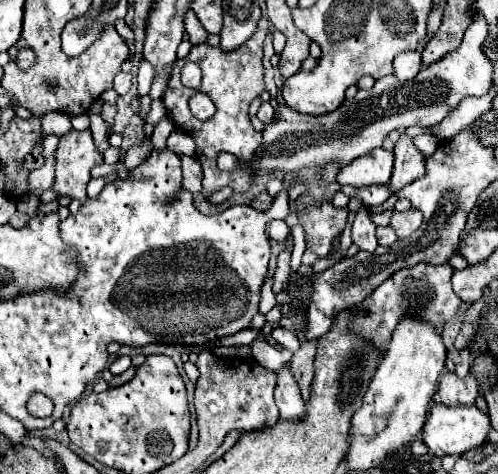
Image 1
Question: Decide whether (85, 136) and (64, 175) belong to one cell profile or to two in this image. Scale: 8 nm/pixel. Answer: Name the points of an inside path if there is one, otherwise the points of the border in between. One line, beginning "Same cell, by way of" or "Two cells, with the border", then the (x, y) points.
Same cell, by way of (77, 152), (69, 168)

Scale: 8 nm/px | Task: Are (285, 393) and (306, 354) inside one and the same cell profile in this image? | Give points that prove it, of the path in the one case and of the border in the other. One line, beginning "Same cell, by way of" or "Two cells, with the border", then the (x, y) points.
Two cells, with the border (288, 366), (290, 374), (293, 374), (295, 381), (297, 381), (301, 397), (306, 404)

